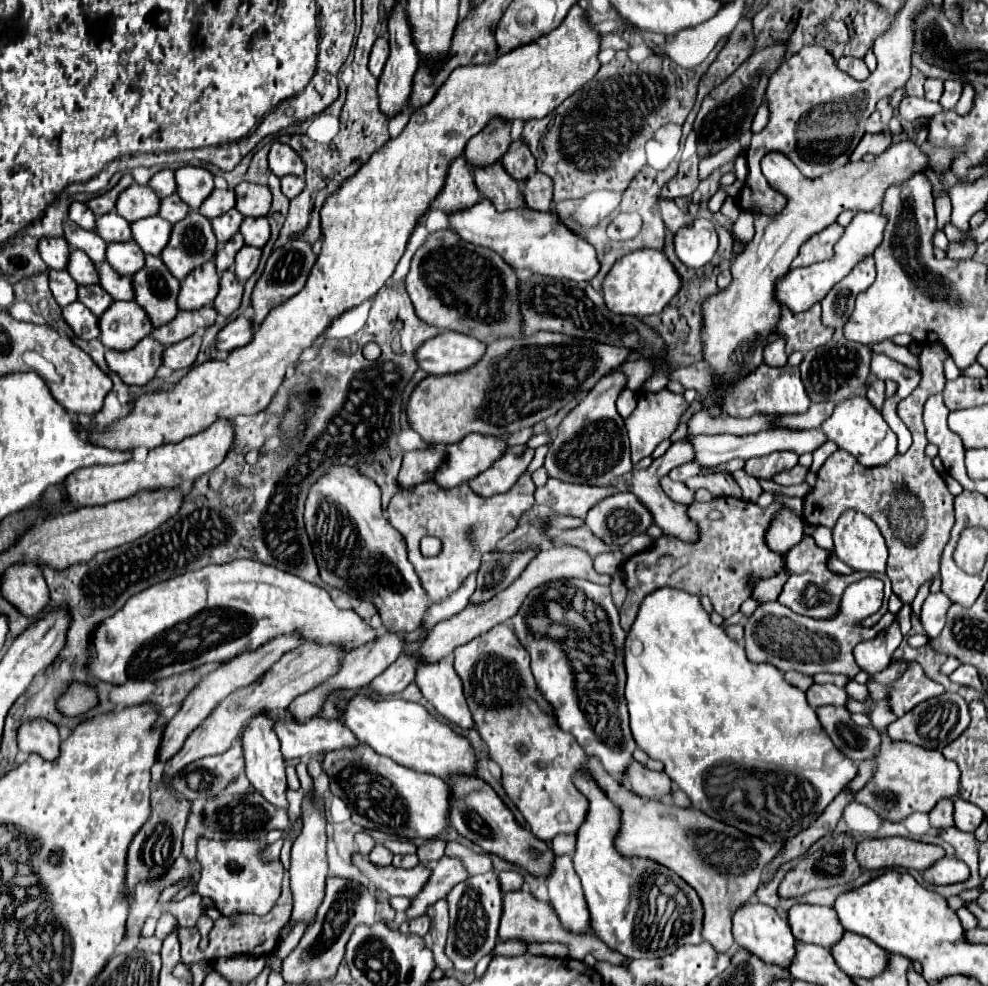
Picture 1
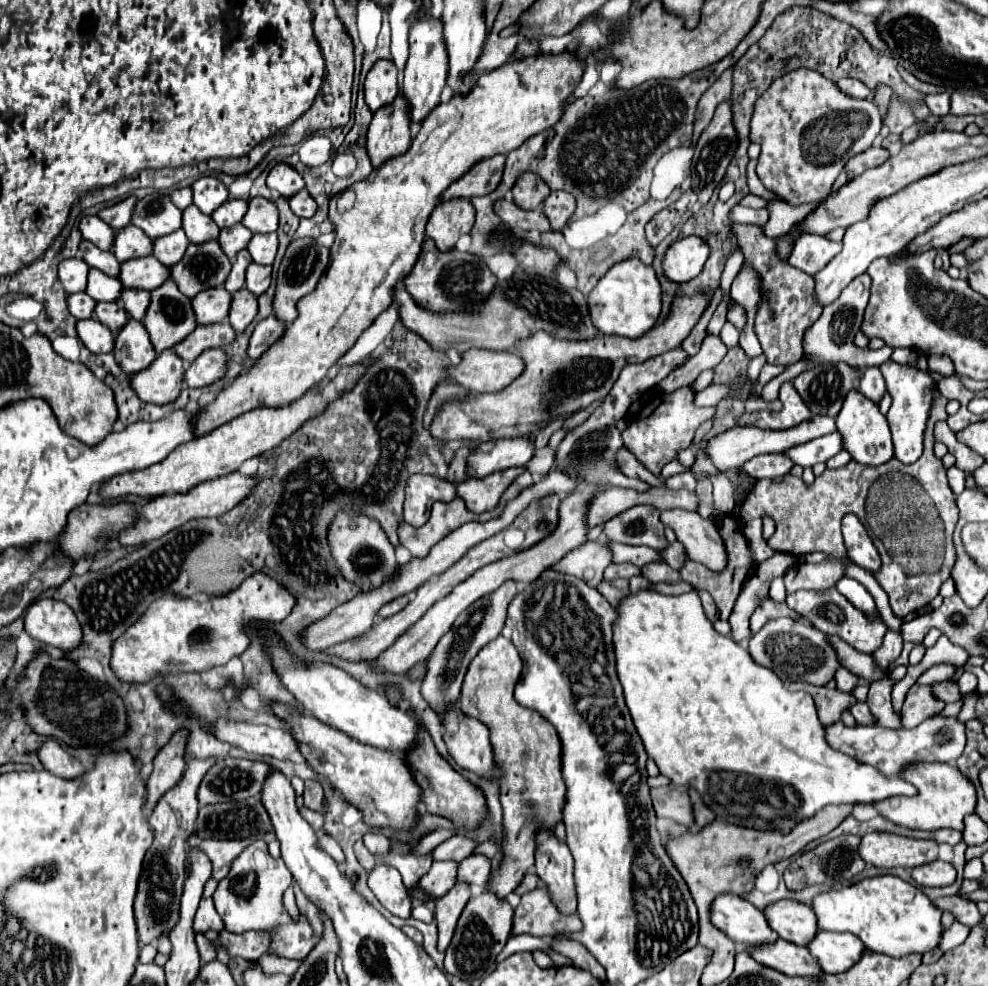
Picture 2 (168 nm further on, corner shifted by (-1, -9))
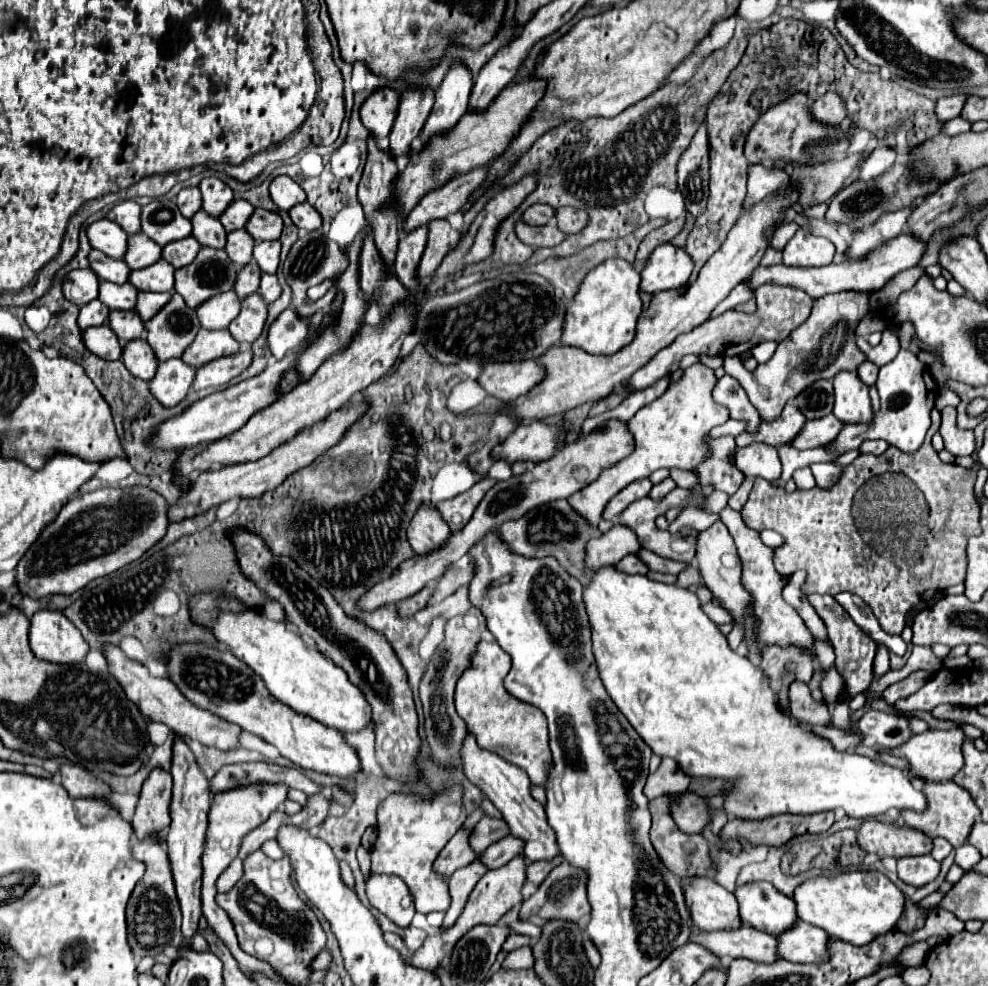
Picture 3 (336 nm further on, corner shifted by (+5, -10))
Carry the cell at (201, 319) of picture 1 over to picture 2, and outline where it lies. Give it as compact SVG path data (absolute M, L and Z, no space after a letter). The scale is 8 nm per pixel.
M227 321L213 323L211 327L197 325L195 331L191 335L187 335L187 339L183 339L183 343L177 343L177 347L173 351L185 363L191 363L197 355L201 355L201 351L211 349L211 347L225 347L233 339L235 339L235 331L231 329L231 325Z

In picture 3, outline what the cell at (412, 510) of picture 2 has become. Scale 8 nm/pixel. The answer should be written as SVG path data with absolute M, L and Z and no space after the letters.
M421 506L407 530L409 544L419 556L437 552L449 540L449 536L449 526L443 522L443 518L433 506Z

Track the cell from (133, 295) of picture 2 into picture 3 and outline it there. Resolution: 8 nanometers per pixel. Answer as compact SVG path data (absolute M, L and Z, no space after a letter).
M139 292L139 296L137 296L137 312L139 312L141 320L151 320L153 314L157 314L157 308L161 308L161 304L169 302L169 296L173 296L173 294L171 292L165 292L165 294Z

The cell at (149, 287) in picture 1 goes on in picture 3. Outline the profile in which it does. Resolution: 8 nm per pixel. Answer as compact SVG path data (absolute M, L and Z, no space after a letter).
M173 294L171 302L149 322L147 328L147 342L151 344L159 362L169 358L181 358L181 352L193 344L201 324L197 320L195 310L191 310L179 294Z

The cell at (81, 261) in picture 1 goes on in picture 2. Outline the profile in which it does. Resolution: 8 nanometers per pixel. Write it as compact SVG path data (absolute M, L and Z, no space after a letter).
M89 269L89 277L87 277L87 295L91 295L91 299L95 301L117 301L121 295L123 285L119 283L119 279L115 277L107 277L101 271Z

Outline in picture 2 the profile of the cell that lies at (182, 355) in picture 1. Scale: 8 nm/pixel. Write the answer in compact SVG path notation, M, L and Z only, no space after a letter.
M207 349L207 351L203 351L203 355L199 355L199 359L195 359L195 363L191 363L185 369L183 381L189 387L209 385L209 383L217 381L219 377L223 377L225 363L227 363L227 357L225 357L223 349Z

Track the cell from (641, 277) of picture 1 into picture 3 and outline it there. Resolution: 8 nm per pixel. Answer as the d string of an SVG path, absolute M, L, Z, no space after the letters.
M609 258L595 266L581 280L573 304L567 306L561 344L603 356L611 356L625 348L635 336L637 318L641 314L639 282L639 272L621 258Z

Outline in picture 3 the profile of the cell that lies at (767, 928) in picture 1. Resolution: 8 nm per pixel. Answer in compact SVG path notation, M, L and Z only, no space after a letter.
M691 878L691 882L683 886L683 896L685 896L685 904L687 904L687 910L689 910L691 922L699 930L713 932L713 930L733 930L733 928L741 926L735 896L729 890L725 890L721 884L717 884L715 880L711 880L711 878Z

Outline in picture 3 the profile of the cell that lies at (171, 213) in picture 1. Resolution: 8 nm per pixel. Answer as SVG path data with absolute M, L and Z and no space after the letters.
M199 210L191 218L191 222L193 222L193 236L203 246L209 246L209 248L225 248L227 232L225 232L223 224L215 216L209 216L205 210Z

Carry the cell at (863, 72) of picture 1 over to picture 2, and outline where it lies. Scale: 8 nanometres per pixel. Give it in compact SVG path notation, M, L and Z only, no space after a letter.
M841 77L837 81L837 87L849 95L849 97L857 97L857 99L869 99L867 95L871 95L869 87L865 83L861 83L859 79L851 79L851 77Z

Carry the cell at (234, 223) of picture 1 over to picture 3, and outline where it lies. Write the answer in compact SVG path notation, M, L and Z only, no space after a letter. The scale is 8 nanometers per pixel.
M233 230L227 234L227 254L229 258L241 268L245 264L251 262L253 258L253 246L255 246L255 240L247 234L247 230Z

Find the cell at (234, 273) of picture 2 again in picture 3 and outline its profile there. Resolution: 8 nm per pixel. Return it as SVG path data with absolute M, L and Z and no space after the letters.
M249 262L247 266L243 266L239 270L239 276L237 276L237 284L235 284L235 292L239 298L245 298L245 296L251 296L257 292L259 288L259 280L261 280L261 270L255 262Z

